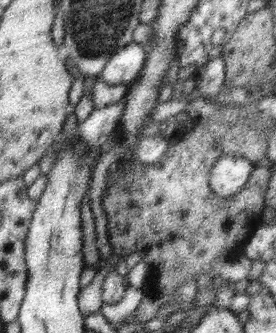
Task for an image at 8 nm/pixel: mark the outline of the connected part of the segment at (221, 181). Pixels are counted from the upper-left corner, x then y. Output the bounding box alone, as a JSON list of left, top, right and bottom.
[209,156,256,197]

